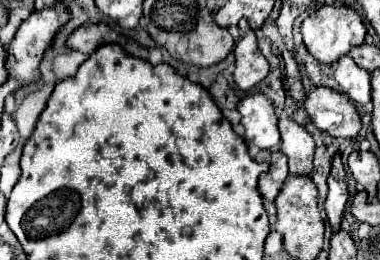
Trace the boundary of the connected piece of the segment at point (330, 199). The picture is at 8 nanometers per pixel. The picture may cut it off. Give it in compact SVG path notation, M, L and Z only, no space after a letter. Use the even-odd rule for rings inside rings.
M337 155L337 159L333 161L331 175L329 175L329 195L327 195L327 201L325 201L325 213L327 213L327 219L331 223L333 233L337 233L339 227L341 227L347 197L349 197L349 193L347 193L345 169L343 169L341 157Z

